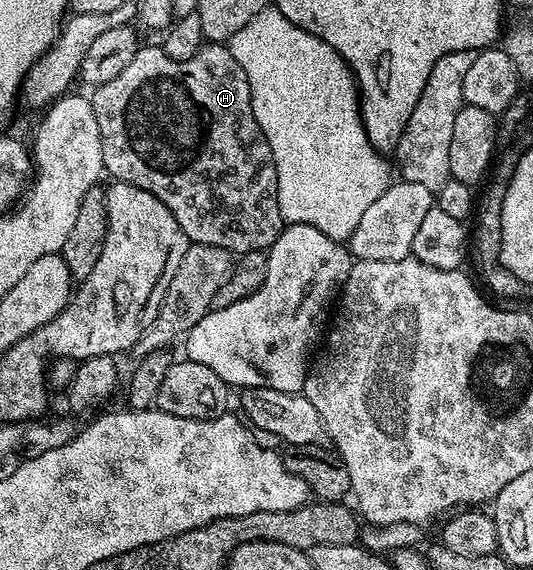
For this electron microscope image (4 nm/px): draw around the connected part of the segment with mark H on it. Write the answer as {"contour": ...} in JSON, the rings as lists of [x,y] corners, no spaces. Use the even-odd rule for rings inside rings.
{"contour":[[[205,44],[201,46],[198,53],[190,56],[190,60],[185,62],[170,60],[170,56],[166,56],[166,52],[159,45],[141,45],[134,60],[130,60],[130,64],[126,64],[126,68],[122,68],[122,72],[118,72],[118,76],[114,76],[114,80],[106,80],[106,84],[95,87],[91,91],[90,101],[92,115],[98,120],[98,132],[102,136],[102,160],[105,171],[109,175],[112,173],[111,177],[115,181],[137,186],[158,196],[158,200],[162,200],[162,204],[166,204],[166,208],[170,208],[174,220],[178,220],[178,228],[182,228],[189,243],[230,250],[236,256],[243,256],[255,250],[267,252],[272,249],[276,237],[280,235],[280,231],[286,225],[282,212],[278,208],[276,165],[274,156],[270,152],[270,144],[266,144],[266,140],[260,134],[258,120],[254,120],[254,108],[250,100],[250,84],[246,80],[246,72],[242,72],[238,60],[234,60],[227,45]]]}

